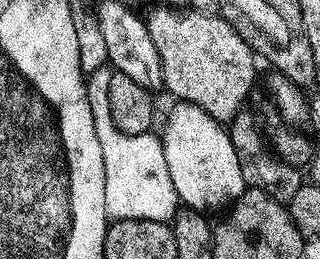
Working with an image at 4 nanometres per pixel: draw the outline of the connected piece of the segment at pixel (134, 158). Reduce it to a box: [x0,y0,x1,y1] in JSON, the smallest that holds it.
[85,66,180,222]

